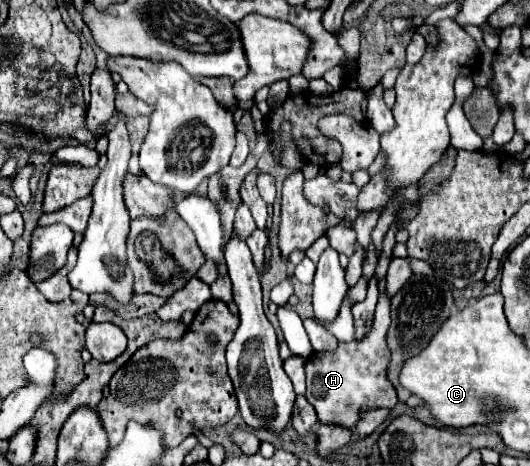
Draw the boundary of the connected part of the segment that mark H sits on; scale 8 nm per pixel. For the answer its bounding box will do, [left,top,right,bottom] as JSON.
[306,293,398,429]

